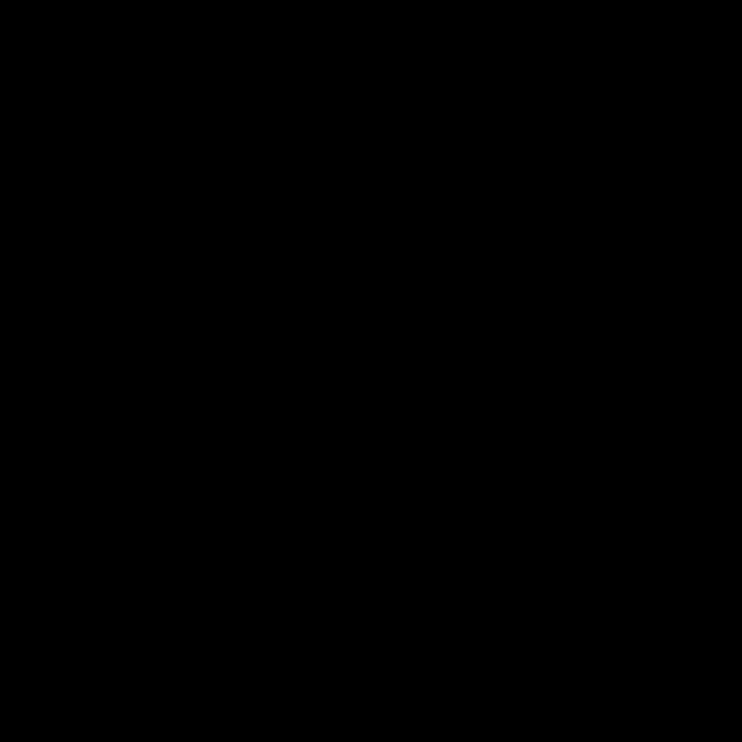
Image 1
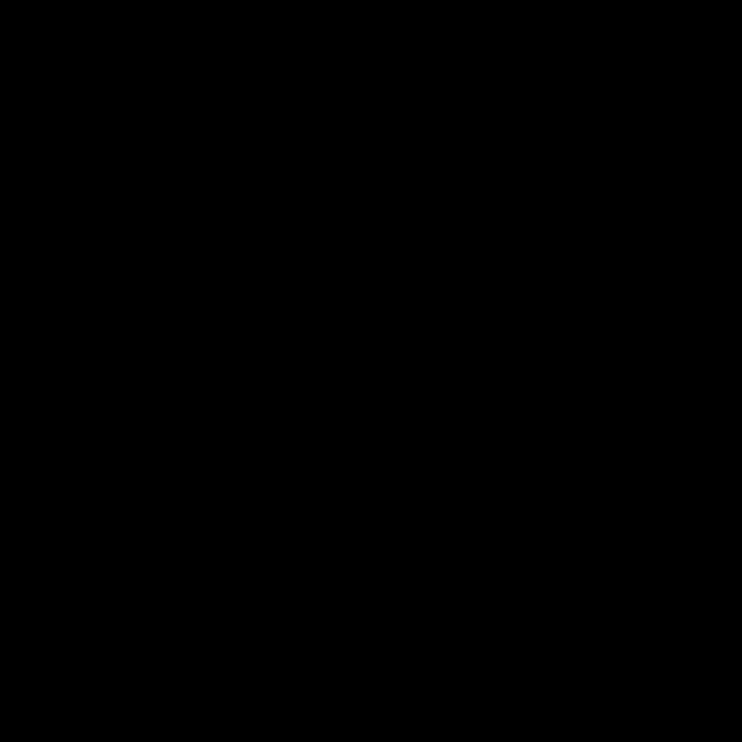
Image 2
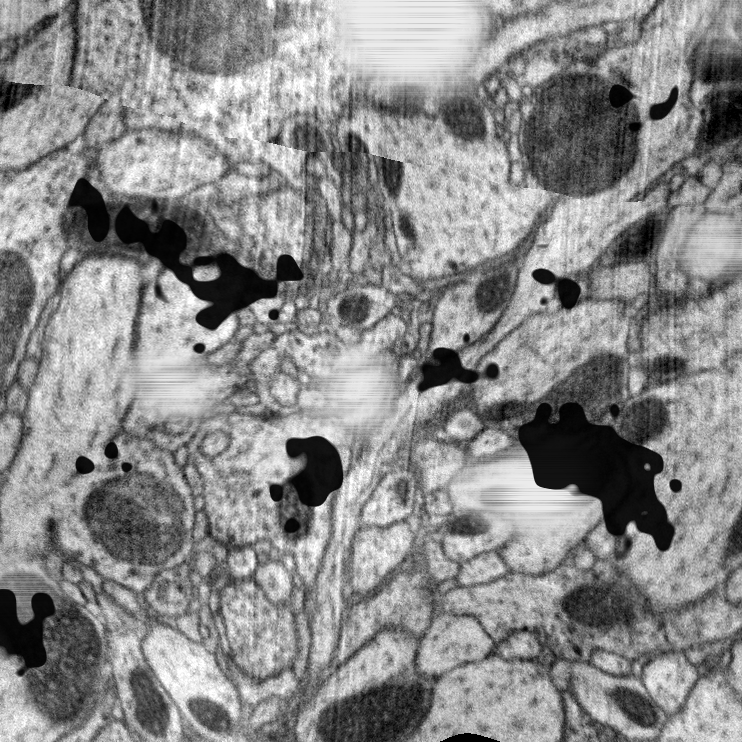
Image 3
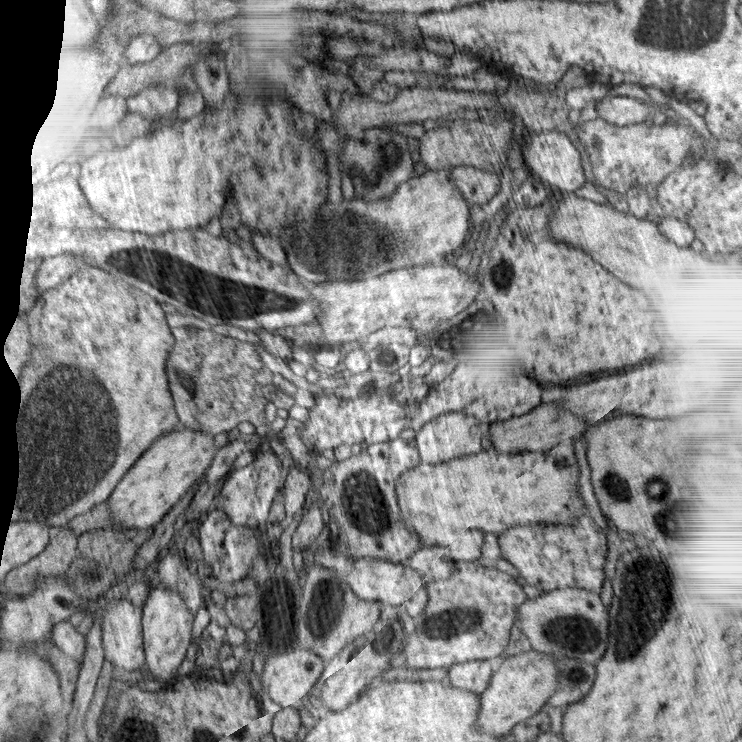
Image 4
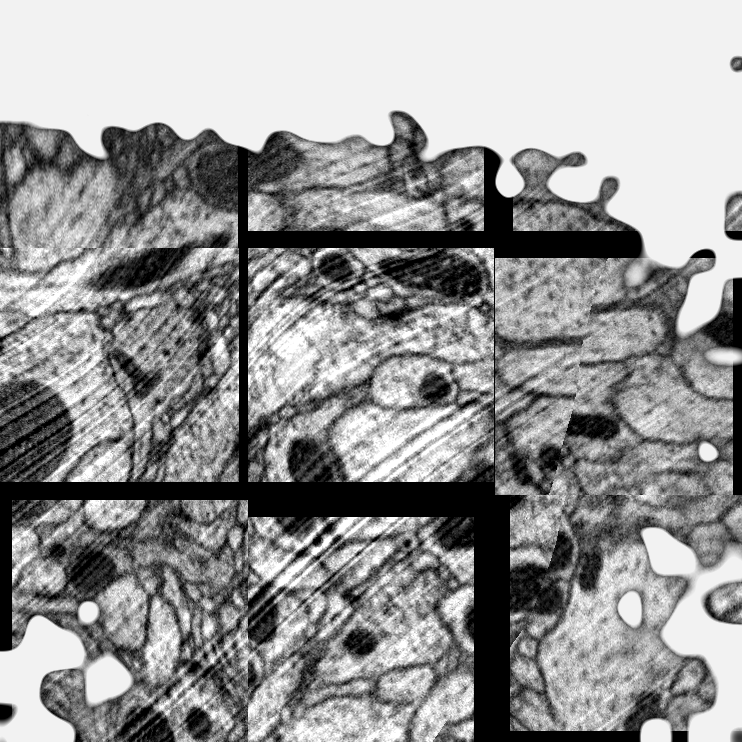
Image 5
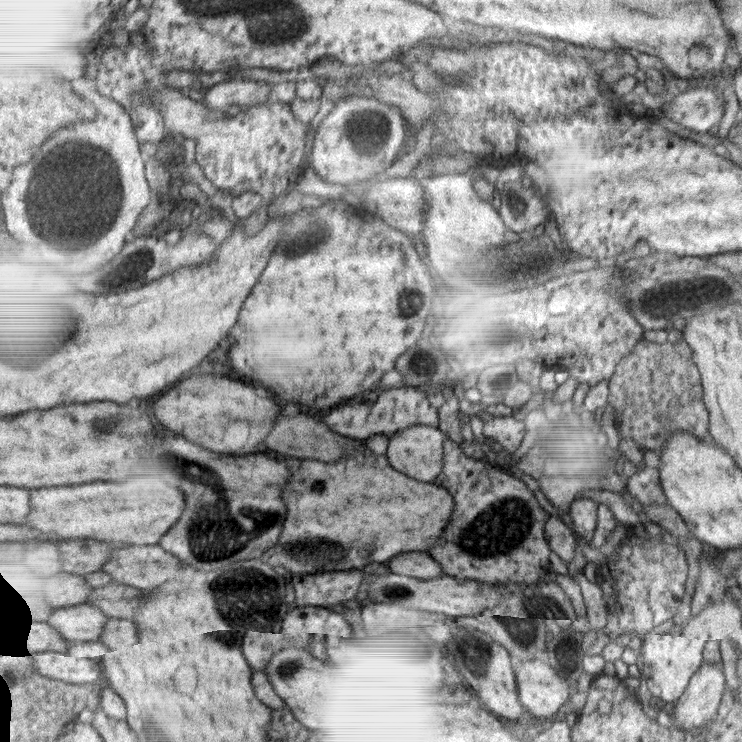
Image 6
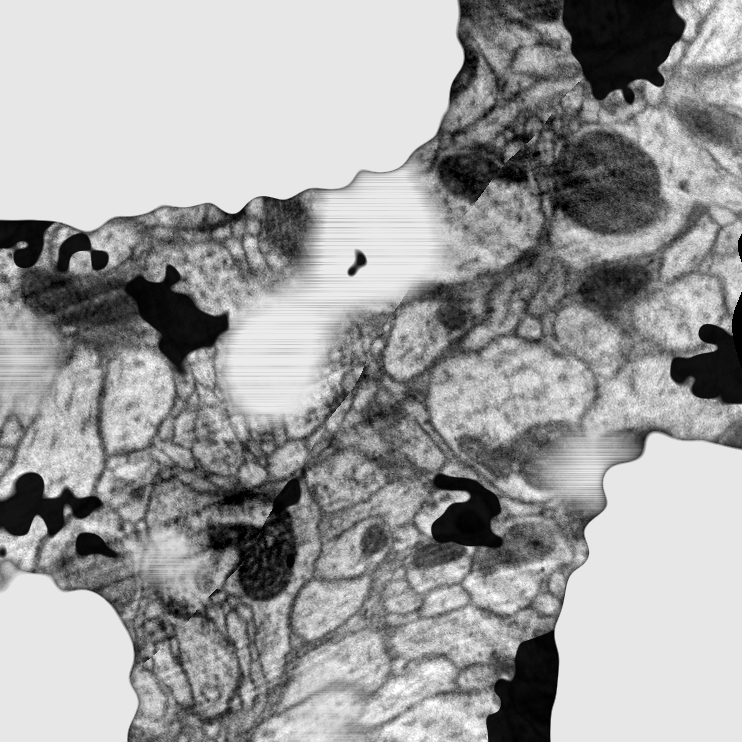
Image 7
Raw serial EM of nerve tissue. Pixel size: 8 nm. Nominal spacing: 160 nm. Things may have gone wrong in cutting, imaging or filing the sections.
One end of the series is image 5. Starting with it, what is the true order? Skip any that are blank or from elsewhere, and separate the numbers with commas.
5, 4, 6, 7, 3

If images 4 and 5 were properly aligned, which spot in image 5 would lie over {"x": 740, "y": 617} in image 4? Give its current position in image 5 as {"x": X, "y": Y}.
{"x": 712, "y": 523}

